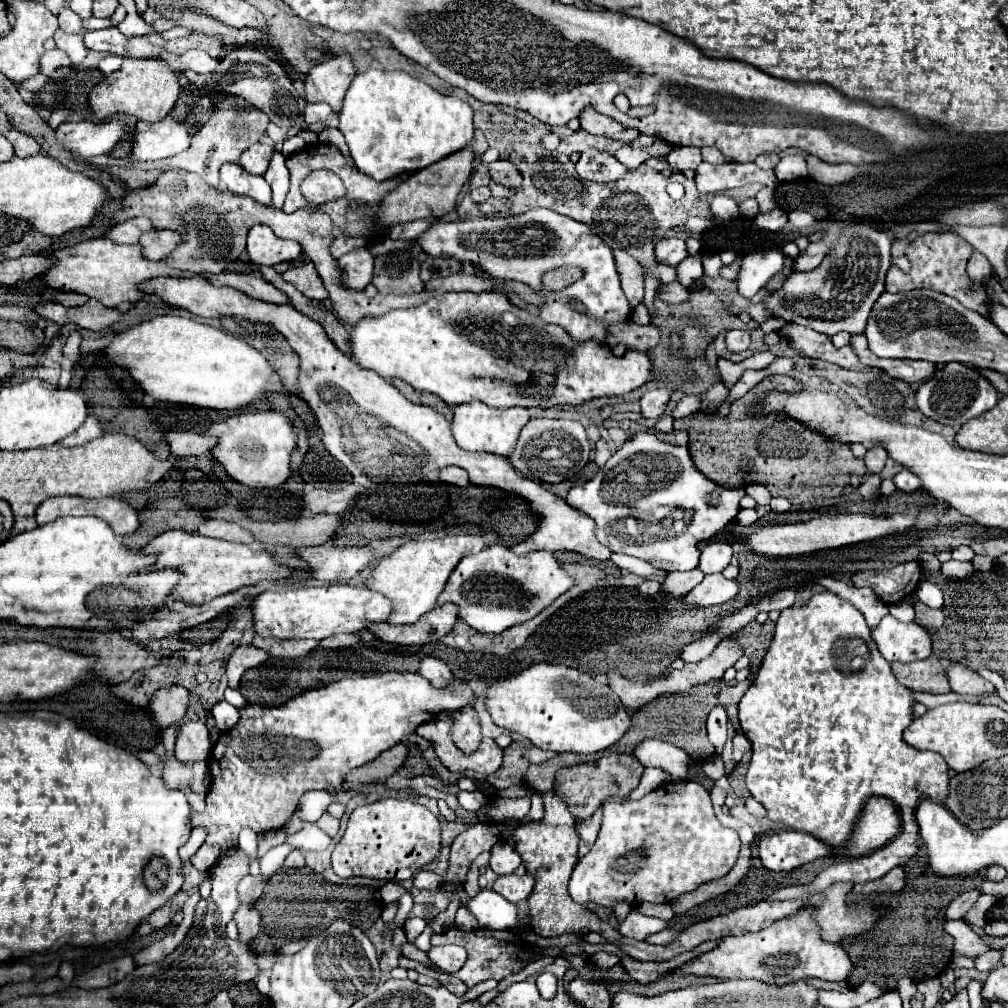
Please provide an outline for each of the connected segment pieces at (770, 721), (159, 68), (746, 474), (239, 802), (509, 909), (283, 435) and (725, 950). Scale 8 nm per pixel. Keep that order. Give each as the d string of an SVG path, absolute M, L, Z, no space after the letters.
M822 591L822 593L816 593L808 605L800 607L796 611L796 607L790 607L790 609L784 609L776 621L776 631L774 631L774 639L772 639L772 645L768 647L764 659L762 659L762 665L760 665L760 671L752 683L752 687L744 693L744 697L740 699L738 703L738 719L740 719L740 727L744 731L744 735L750 739L752 743L752 761L750 761L750 767L748 767L748 773L746 773L746 787L750 791L750 795L760 801L766 811L768 811L768 819L772 821L778 821L778 823L784 823L792 829L802 829L804 833L810 833L814 835L816 839L828 843L830 847L838 849L842 847L854 825L856 825L856 819L862 811L862 803L872 797L872 795L880 795L880 797L888 797L896 803L898 811L900 811L900 819L902 819L902 831L898 833L898 837L894 837L894 841L890 841L888 845L884 845L882 849L876 849L874 853L866 855L866 859L836 859L836 863L822 871L810 885L806 887L784 887L780 891L776 891L774 895L768 897L768 901L774 901L774 899L796 899L796 897L802 897L810 891L816 891L816 889L826 889L828 885L832 885L834 881L854 881L854 883L864 883L864 881L870 881L870 879L878 879L878 877L884 877L890 869L894 867L900 867L904 865L908 859L912 859L916 853L918 853L918 823L916 823L916 809L920 805L922 799L930 797L934 803L944 803L946 795L948 795L948 765L946 761L942 761L942 757L934 751L914 751L910 745L906 745L902 741L902 731L912 723L912 705L916 701L912 699L912 691L902 687L896 677L892 675L892 669L890 669L890 663L878 653L872 637L870 637L870 629L864 621L864 615L848 601L840 599L836 593L832 591Z
M124 59L122 69L100 81L88 95L90 109L108 119L110 115L132 115L138 121L160 121L166 117L180 95L178 75L160 59Z
M772 375L760 381L742 399L736 399L726 417L718 417L714 413L694 413L674 421L676 431L688 431L688 451L698 471L724 487L746 487L752 483L766 485L772 497L786 497L792 505L834 495L816 489L844 487L852 475L862 477L866 473L864 461L856 459L848 445L828 441L820 433L814 433L784 413L746 413L746 409L750 411L750 405L754 405L754 399L764 397L768 389L786 389L796 393L802 385L792 377Z
M380 673L372 677L342 679L320 689L310 689L280 707L246 705L238 709L240 721L220 737L226 743L222 757L218 755L212 759L210 755L208 759L212 785L206 795L206 811L192 811L190 815L190 825L204 827L208 833L202 847L190 857L190 863L198 871L206 873L222 853L238 847L240 829L250 827L256 833L264 833L284 827L304 793L312 789L340 789L344 775L350 769L362 767L382 751L398 745L402 737L414 733L414 729L432 715L442 711L458 711L474 701L474 691L460 679L454 679L452 689L434 689L420 673Z
M486 887L466 901L466 909L478 919L482 929L514 929L518 923L516 905Z
M254 411L254 413L238 413L232 417L226 417L224 421L214 423L204 435L212 435L218 439L218 445L212 449L214 459L226 469L226 473L248 487L256 487L256 489L268 489L268 487L278 487L282 485L288 475L290 475L290 455L294 451L296 445L296 429L290 423L290 419L286 419L282 413L276 411Z
M796 913L792 917L786 917L782 921L772 923L768 929L756 931L756 933L746 933L740 937L724 937L716 949L702 953L698 957L694 957L692 961L676 967L670 973L676 975L700 975L700 977L718 977L718 979L758 979L764 983L774 983L774 985L788 985L800 979L808 979L808 977L816 977L822 981L844 981L848 977L852 969L852 963L846 955L846 951L842 949L842 945L838 943L824 943L820 939L820 929L818 925L810 919L808 913Z

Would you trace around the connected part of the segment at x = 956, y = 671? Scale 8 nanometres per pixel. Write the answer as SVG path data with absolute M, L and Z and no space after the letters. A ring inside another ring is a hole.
M952 663L946 669L946 677L950 683L950 689L954 693L968 693L968 695L976 695L976 693L990 693L994 691L994 685L986 679L982 679L976 671L960 665L960 663Z

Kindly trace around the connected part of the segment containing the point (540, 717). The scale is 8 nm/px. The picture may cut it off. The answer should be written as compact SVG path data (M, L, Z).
M538 663L530 665L528 669L516 673L514 677L504 677L488 685L486 691L486 709L492 717L492 721L510 731L526 737L530 743L544 751L554 753L598 753L614 745L630 727L630 715L626 707L620 705L618 697L612 693L610 687L594 681L594 677L572 669L564 665L550 665L550 663Z

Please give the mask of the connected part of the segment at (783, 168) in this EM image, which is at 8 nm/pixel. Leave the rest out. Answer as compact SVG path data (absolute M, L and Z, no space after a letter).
M800 153L784 155L774 171L778 181L794 181L794 179L806 177L806 159Z

